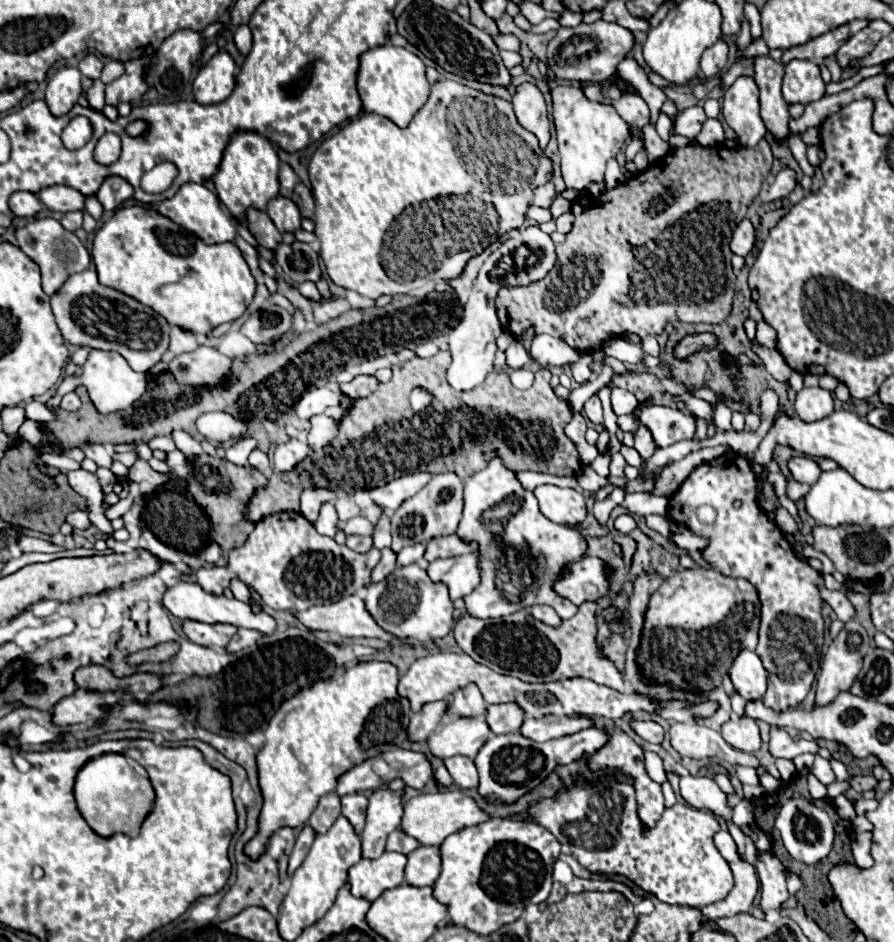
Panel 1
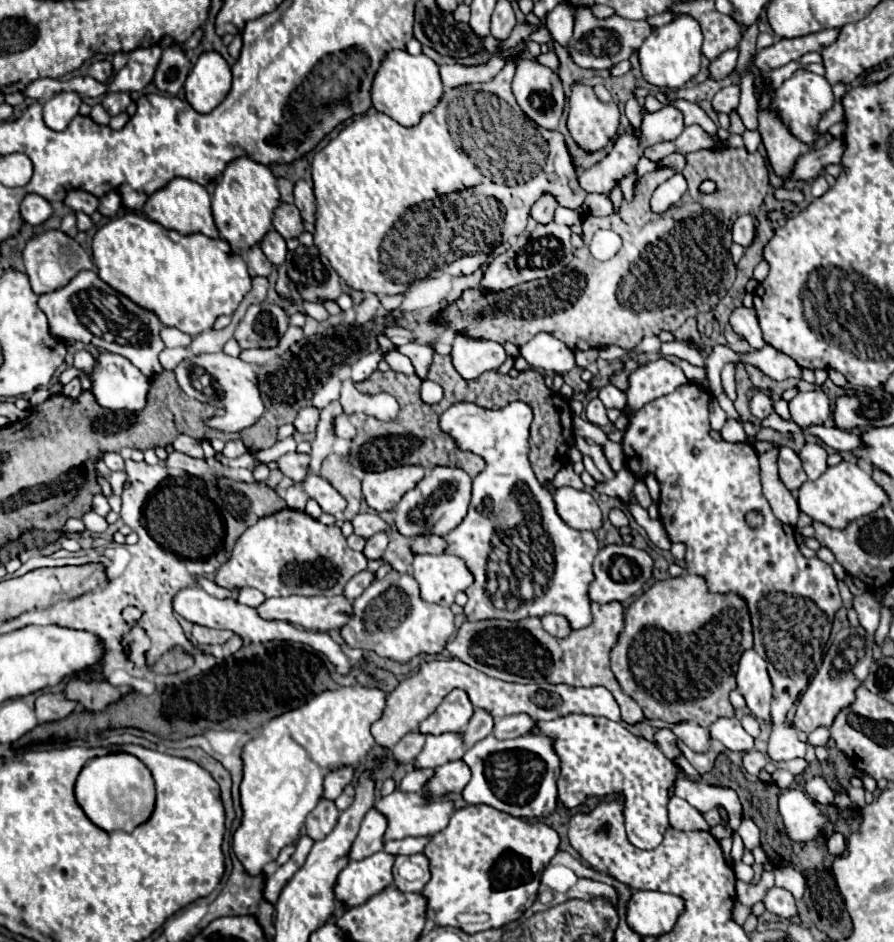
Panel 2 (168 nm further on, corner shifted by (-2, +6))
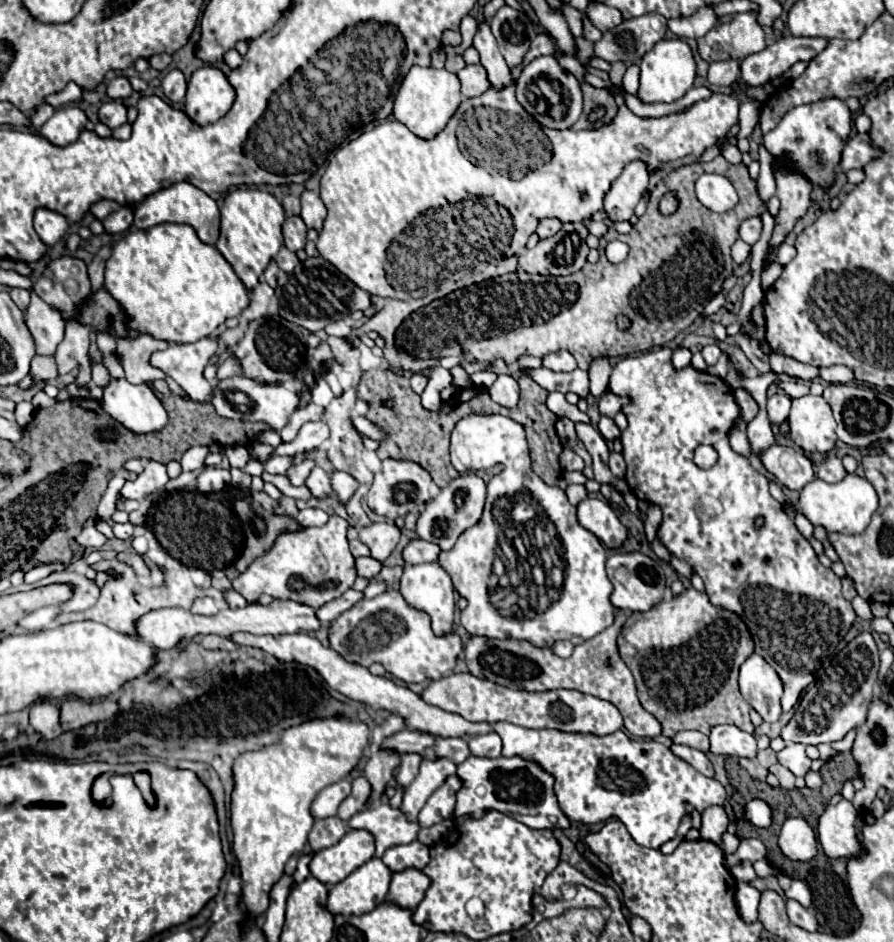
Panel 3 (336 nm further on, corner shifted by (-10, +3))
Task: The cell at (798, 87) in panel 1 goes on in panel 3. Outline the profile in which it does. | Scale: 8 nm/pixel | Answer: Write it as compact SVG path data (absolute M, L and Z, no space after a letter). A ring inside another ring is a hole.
M830 97L830 99L820 99L818 103L798 105L786 111L780 123L764 135L764 145L766 149L770 149L774 159L780 157L786 165L796 167L814 185L828 187L832 185L834 173L838 171L838 157L840 157L842 145L848 139L850 129L852 129L852 113L848 105L842 99Z

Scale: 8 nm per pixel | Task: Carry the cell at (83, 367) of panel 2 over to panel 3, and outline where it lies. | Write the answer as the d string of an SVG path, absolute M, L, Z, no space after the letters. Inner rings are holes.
M100 363L94 365L94 367L92 367L92 383L104 387L104 385L108 385L108 381L110 381L110 375L108 375L108 371L104 369L104 365L100 365Z

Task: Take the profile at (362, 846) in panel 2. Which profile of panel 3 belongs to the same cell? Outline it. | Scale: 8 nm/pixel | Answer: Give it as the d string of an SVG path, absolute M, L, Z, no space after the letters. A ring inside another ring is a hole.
M352 829L336 845L314 853L310 873L328 887L344 881L354 869L374 857L376 841L366 829Z

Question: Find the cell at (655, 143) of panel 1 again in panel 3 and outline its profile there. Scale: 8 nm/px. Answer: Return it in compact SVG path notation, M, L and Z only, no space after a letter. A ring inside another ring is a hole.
M648 13L648 15L636 17L636 19L622 21L618 27L606 31L602 35L602 39L594 43L594 55L608 63L618 63L618 61L634 63L634 61L642 59L644 53L650 51L660 39L664 39L664 35L666 35L666 19L658 13Z

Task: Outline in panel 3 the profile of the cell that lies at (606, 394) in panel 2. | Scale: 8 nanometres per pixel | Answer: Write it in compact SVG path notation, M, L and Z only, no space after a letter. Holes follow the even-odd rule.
M606 391L602 397L600 397L600 403L598 403L598 407L600 407L600 413L602 415L608 415L608 417L614 417L616 413L620 413L622 411L622 407L626 405L626 397L618 397L616 393L612 393L612 391Z

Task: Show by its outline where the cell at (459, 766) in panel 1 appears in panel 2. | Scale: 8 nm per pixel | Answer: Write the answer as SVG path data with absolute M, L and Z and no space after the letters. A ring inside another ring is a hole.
M448 762L434 770L434 776L422 786L426 798L444 798L450 792L462 792L470 780L470 768L462 762Z

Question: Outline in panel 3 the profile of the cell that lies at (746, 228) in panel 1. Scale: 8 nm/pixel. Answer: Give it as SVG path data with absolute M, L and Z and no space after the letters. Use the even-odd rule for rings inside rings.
M750 217L746 221L742 221L740 225L740 239L746 241L748 245L754 245L760 239L762 233L762 221L760 217Z

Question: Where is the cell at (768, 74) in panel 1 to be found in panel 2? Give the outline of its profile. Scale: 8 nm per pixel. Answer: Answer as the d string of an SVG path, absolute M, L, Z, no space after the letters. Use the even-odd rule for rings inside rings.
M764 94L758 100L758 106L760 106L758 132L762 136L762 142L764 142L764 148L766 148L766 154L768 154L768 162L772 166L774 174L778 178L786 180L786 178L790 178L790 170L794 168L794 162L802 154L806 154L810 150L810 146L796 140L788 132L788 128L780 122L780 118L766 110L768 104L770 104L770 98L772 98L772 94Z

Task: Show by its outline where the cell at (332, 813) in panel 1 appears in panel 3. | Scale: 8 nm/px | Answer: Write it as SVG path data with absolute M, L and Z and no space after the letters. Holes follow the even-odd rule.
M334 815L314 821L314 827L308 835L308 843L312 851L320 851L336 845L344 835L346 835L346 823L338 815Z

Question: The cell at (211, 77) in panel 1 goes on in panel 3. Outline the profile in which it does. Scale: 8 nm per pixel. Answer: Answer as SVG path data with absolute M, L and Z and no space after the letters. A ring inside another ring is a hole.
M204 65L196 69L188 81L186 113L192 121L208 125L222 119L230 111L234 99L236 93L228 77L218 67Z

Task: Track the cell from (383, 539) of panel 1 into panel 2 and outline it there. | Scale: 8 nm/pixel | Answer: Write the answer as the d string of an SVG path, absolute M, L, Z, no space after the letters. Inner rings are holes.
M378 532L376 536L372 536L372 538L366 542L362 554L364 554L368 560L380 560L380 558L384 556L386 546L388 546L388 532Z

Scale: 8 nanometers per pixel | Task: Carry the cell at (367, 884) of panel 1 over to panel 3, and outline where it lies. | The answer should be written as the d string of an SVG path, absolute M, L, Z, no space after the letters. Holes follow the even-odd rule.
M372 857L368 863L350 873L344 881L330 887L326 907L338 915L362 915L384 903L392 871L382 859Z

